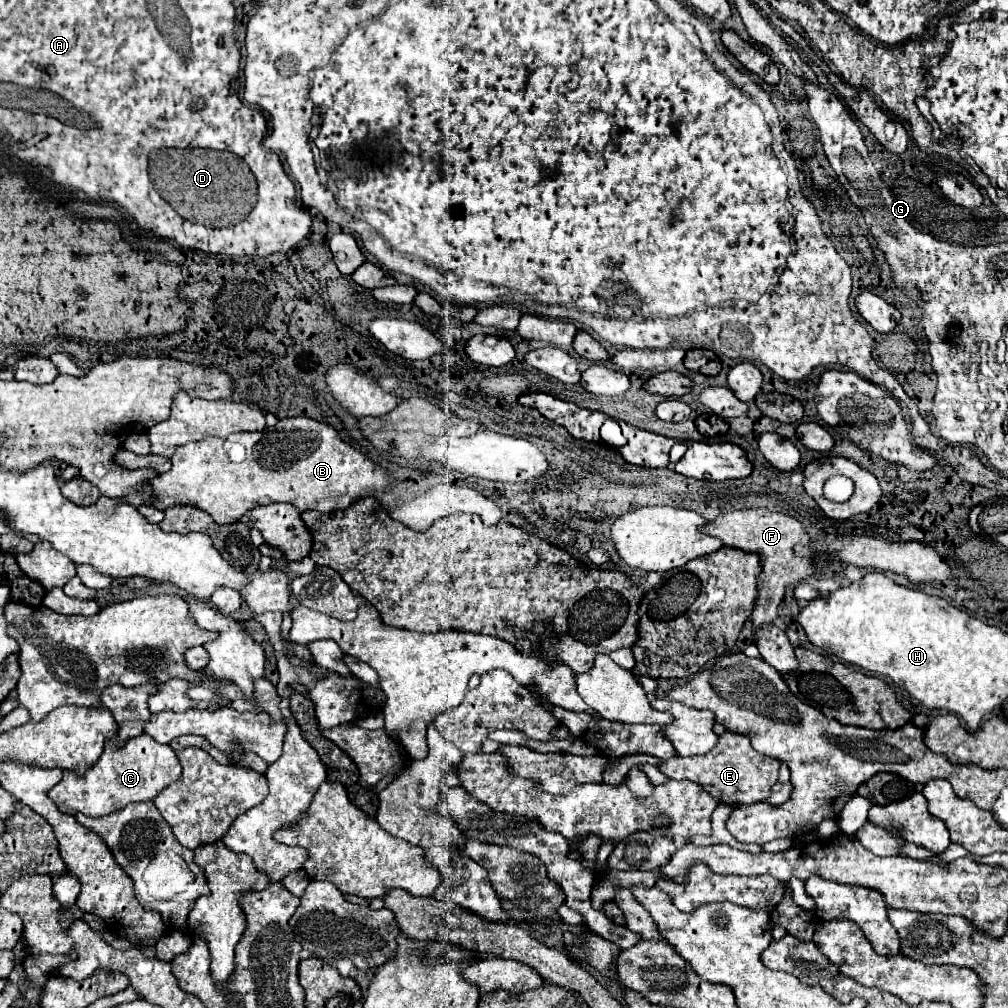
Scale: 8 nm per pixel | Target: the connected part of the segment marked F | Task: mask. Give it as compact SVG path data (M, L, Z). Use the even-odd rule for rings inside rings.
M749 508L749 510L733 510L719 514L715 520L701 526L701 532L715 536L723 542L723 546L741 548L745 552L755 552L761 558L761 574L757 578L757 602L751 614L753 626L771 624L777 618L779 602L785 594L785 588L789 584L797 584L799 580L805 580L813 574L813 560L807 558L795 558L793 546L795 544L809 544L809 534L803 530L801 522L793 516L769 512L765 508Z

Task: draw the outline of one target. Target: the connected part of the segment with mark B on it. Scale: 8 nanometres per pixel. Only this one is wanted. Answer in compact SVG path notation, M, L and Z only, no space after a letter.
M305 416L283 418L275 426L265 428L261 432L235 432L227 438L213 436L209 440L185 444L175 450L175 454L171 456L171 462L173 466L169 472L157 474L151 480L137 484L121 500L133 506L149 504L157 510L165 510L175 504L197 506L205 510L215 522L233 524L233 522L239 522L239 518L251 508L273 504L273 502L289 502L299 512L345 510L349 508L353 500L361 498L361 494L371 492L371 490L385 490L391 482L385 470L375 466L359 450L345 444L331 426L305 418Z

